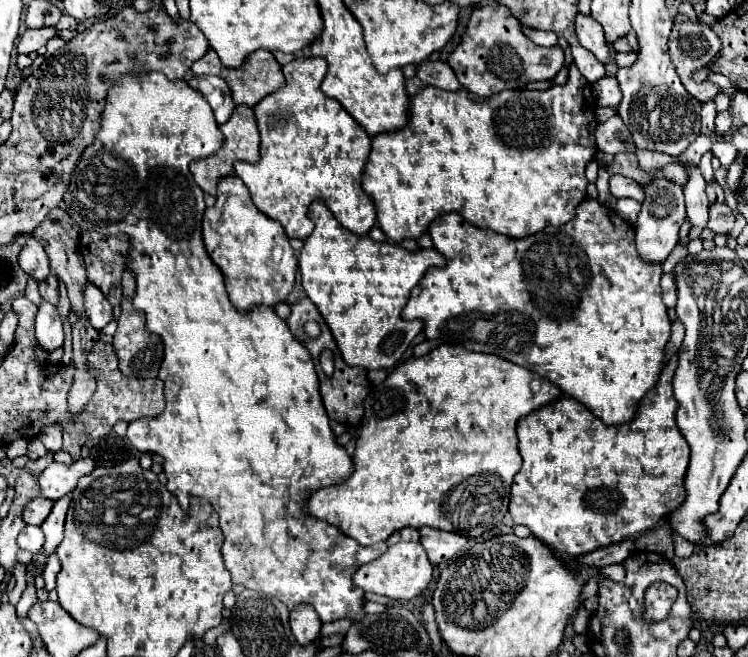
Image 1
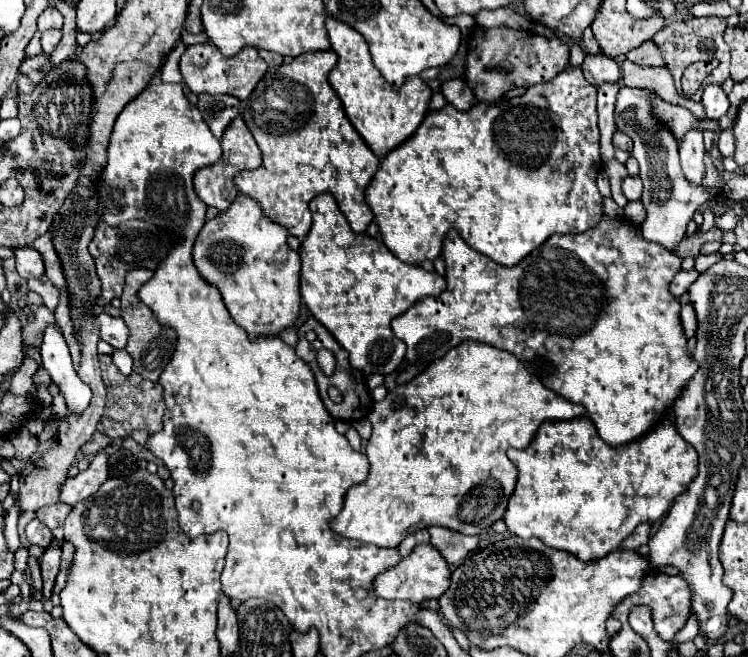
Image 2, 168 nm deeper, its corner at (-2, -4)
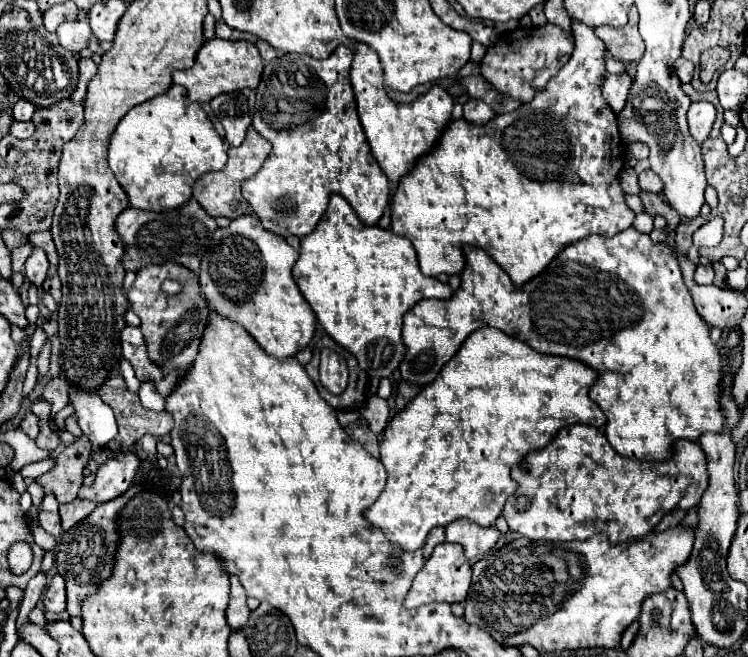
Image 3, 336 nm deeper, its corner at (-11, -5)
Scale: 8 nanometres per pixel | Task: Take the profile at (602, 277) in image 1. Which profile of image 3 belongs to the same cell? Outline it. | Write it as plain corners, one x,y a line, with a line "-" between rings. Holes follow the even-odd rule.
630,227
628,231
622,231
618,235
614,235
612,239
604,239
600,235
590,235
588,239
574,243
572,247
566,247
552,263
548,269
544,269
536,279
528,281
524,287
512,289
510,291
510,277
500,269
500,265
480,247
464,247
466,259
468,259
468,267
462,271
460,279
460,289
450,297
450,299
424,299
420,303
416,303
406,315
404,315
404,327
402,327
402,341
406,347
406,355
404,361
400,363
400,375
404,381
408,383
416,383
420,387
432,383
436,379
436,375
440,373
440,369
456,355
456,351
460,349
460,345
464,343
464,339
474,333
480,327
496,327
502,333
530,345
534,351
538,353
548,353
548,355
564,355
564,357
572,357
578,359
590,367
596,367
600,379
592,385
590,389
590,399
596,401
596,405
602,409
602,413
606,415
606,427
604,433
608,437
608,443
614,447
616,453
620,453
622,457
628,459
636,459
636,461
648,461
648,463
664,463
672,457
672,445
680,439
686,441
698,441
702,437
702,433
706,431
724,431
724,413
722,413
722,405
720,405
720,383
722,383
722,353
720,347
716,343
712,343
710,339
710,325
698,315
692,295
688,291
688,287
682,281
682,273
680,273
680,265
676,261
676,257
672,255
670,247
666,243
652,243
652,239
648,239
646,233
638,233
634,227

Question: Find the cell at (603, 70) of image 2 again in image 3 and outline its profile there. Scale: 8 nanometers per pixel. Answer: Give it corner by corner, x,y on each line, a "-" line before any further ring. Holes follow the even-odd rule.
608,73
604,77
602,95
604,95
606,103
612,107
614,113
620,113
626,107
626,99
628,99
628,93
630,93
630,85
632,85
632,79
630,79
628,73
622,73
622,75

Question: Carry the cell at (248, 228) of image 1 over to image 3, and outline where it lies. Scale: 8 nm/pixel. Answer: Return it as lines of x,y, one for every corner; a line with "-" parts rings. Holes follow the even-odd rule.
242,215
234,219
226,229
218,229
214,233
210,255
206,255
200,265
200,287
210,307
218,315
242,325
254,337
254,341
276,359
288,359
306,349
316,331
316,315
292,279
292,267
296,259
298,251
294,251
284,241
284,237
264,231
256,215

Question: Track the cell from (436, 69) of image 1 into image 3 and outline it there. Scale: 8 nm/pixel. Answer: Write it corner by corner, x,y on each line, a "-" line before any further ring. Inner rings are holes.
470,99
466,105
464,105
464,119
472,125
486,125
490,119
494,117
494,111
478,101
478,99

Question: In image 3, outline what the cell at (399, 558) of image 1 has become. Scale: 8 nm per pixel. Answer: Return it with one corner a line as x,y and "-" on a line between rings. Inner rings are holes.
440,543
436,545
432,557
426,561
426,565
416,575
412,589
408,591
408,597
404,601
404,607
414,609
426,603
462,603
468,595
472,583
472,565
468,557
464,555
462,545
456,543

